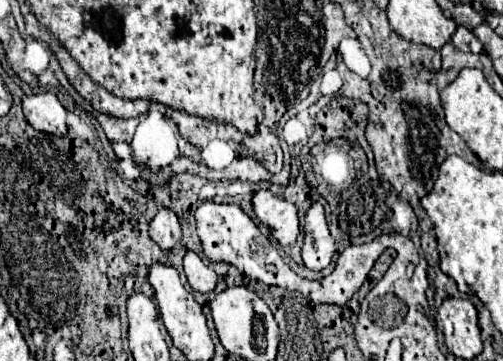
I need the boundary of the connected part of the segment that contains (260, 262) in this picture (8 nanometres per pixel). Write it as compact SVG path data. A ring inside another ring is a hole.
M204 201L196 209L196 225L198 235L204 247L204 255L210 261L224 261L240 269L246 277L262 281L266 285L276 285L288 291L298 291L310 299L310 281L300 279L278 255L278 251L270 245L268 237L260 233L256 223L238 207L238 205L218 205L214 201Z

